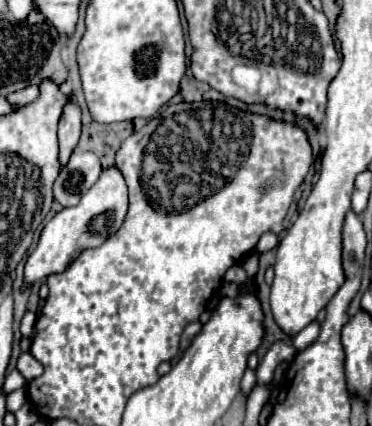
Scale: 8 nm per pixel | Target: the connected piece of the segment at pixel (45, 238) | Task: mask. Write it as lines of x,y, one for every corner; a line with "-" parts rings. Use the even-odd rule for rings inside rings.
112,165
100,173
100,179
90,187
88,193
84,193
84,197
80,199
80,203
76,207
62,209
44,225
44,229
40,233
40,241
38,241
36,249
28,255
28,261
26,261
26,269
24,269
26,283
24,283
24,287
32,285
40,279
46,279
46,275
64,271
84,249
102,245
112,233
116,233
120,229
120,225
124,223
126,211
128,211
128,187
126,187
122,171
116,165
-
108,211
112,213
112,225
110,225
108,233
94,233
90,229
92,219
102,215
102,213
108,213

